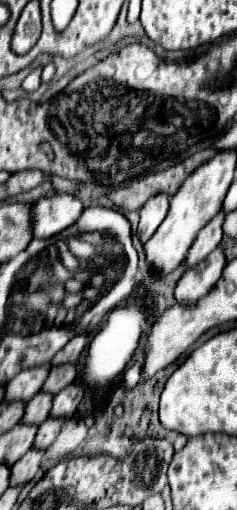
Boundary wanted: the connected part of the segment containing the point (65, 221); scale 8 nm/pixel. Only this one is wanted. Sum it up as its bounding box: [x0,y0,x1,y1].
[32,195,84,239]

